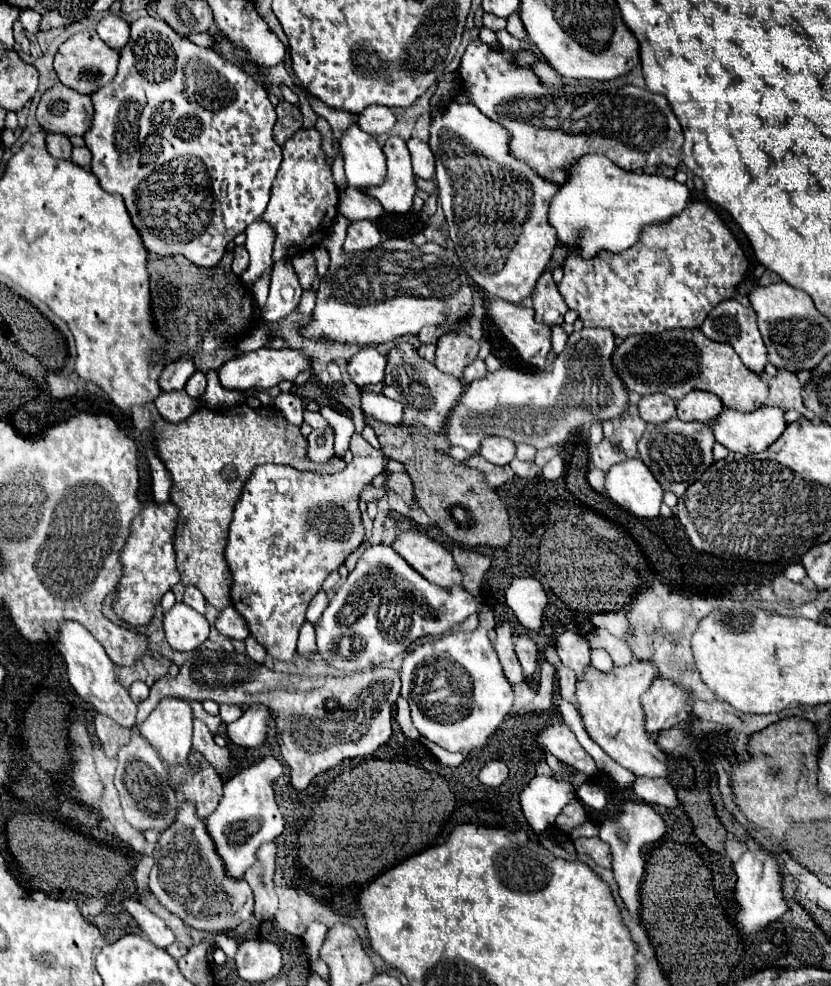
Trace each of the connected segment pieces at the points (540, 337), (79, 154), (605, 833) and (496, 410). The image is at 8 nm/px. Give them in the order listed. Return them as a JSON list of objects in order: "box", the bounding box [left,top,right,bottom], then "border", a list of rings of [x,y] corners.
[{"box":[486,300,550,368],"border":[[[494,300],[488,304],[486,314],[492,316],[500,332],[512,342],[522,360],[536,368],[546,368],[550,346],[550,326],[534,322],[534,310]]]},{"box":[72,148,92,170],"border":[[[74,148],[72,150],[72,162],[90,170],[90,162],[92,162],[92,154],[88,152],[88,148]]]},{"box":[600,800,666,916],"border":[[[630,800],[623,803],[621,814],[614,822],[616,822],[616,830],[600,830],[600,838],[604,842],[608,842],[610,848],[612,848],[612,856],[614,856],[614,862],[612,862],[614,880],[618,884],[618,892],[620,892],[620,898],[622,898],[626,910],[634,916],[634,914],[639,912],[640,908],[639,886],[640,878],[644,874],[644,860],[642,860],[640,850],[642,850],[644,844],[660,840],[662,834],[666,832],[666,824],[660,818],[660,814],[654,810],[654,806]]]},{"box":[446,328,630,454],"border":[[[584,328],[568,336],[568,344],[554,358],[552,370],[524,374],[502,368],[474,380],[454,408],[446,438],[476,454],[484,436],[506,436],[512,442],[532,444],[536,450],[560,446],[588,424],[618,420],[628,412],[630,394],[612,368],[614,334],[604,328]]]}]

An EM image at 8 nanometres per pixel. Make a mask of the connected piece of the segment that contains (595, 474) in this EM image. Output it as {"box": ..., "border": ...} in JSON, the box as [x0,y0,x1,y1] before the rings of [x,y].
{"box":[588,470,606,492],"border":[[[590,470],[588,472],[588,484],[596,490],[596,492],[604,492],[604,480],[606,474],[602,470]]]}

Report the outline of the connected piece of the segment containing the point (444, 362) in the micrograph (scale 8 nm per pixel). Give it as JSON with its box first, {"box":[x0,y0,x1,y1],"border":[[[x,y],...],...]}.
{"box":[434,330,478,378],"border":[[[464,330],[448,332],[440,336],[436,344],[434,366],[456,378],[462,376],[462,370],[472,364],[478,356],[478,342],[472,340]]]}

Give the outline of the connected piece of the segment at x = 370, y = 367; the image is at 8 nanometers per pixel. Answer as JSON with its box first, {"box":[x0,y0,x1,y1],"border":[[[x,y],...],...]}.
{"box":[348,346,386,386],"border":[[[372,346],[362,348],[350,362],[348,362],[348,372],[352,382],[358,386],[368,386],[368,384],[378,384],[384,380],[384,370],[386,370],[386,358]]]}

